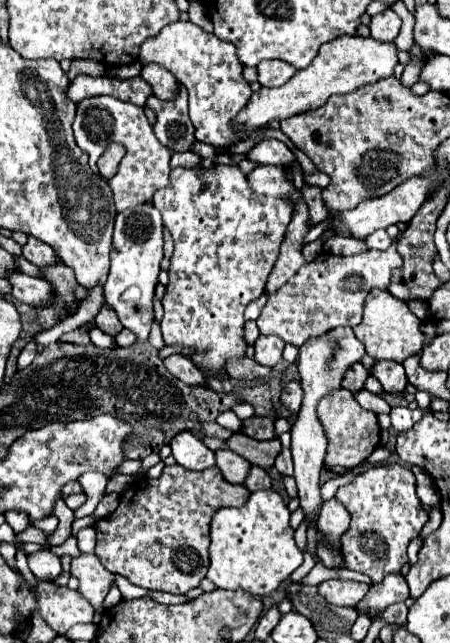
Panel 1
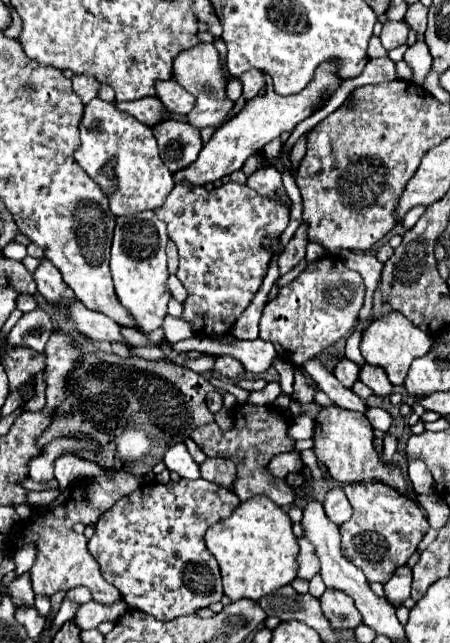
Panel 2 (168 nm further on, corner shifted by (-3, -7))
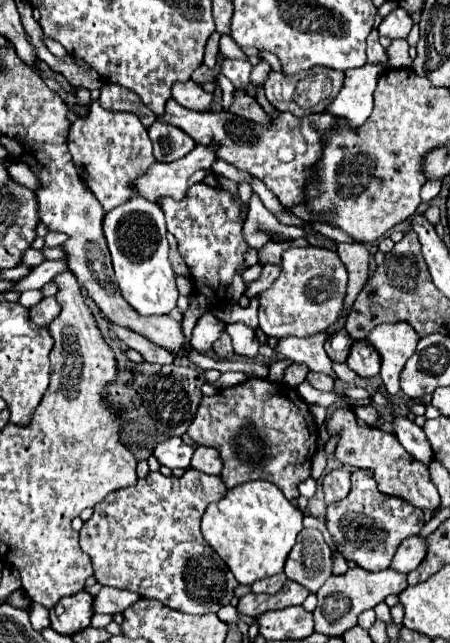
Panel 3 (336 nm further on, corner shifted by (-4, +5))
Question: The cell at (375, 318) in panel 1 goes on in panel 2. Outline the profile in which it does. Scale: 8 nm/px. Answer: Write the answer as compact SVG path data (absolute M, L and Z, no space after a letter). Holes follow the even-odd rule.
M393 312L387 316L379 316L375 318L375 322L371 322L371 326L363 332L359 348L367 364L381 366L387 372L391 384L399 386L407 378L407 368L411 366L411 362L417 360L419 356L425 356L431 346L433 346L433 338L427 336L427 332L415 328L403 314Z

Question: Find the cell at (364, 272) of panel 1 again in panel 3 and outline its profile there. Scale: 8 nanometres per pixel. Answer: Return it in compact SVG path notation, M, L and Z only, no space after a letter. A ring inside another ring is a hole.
M288 248L274 284L258 294L260 330L268 336L314 336L336 324L346 296L348 272L336 252L324 248Z

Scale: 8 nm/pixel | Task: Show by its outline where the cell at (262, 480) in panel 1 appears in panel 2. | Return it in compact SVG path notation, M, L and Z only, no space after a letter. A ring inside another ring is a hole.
M241 404L233 408L235 428L229 432L223 432L215 422L199 426L191 432L191 438L199 444L199 448L207 456L223 456L231 458L237 466L237 480L233 484L233 492L239 496L241 502L253 498L253 496L269 496L277 506L289 506L295 498L293 488L279 478L273 478L267 472L269 460L283 452L293 451L293 440L287 436L289 422L279 416L279 410L275 406L251 406Z

